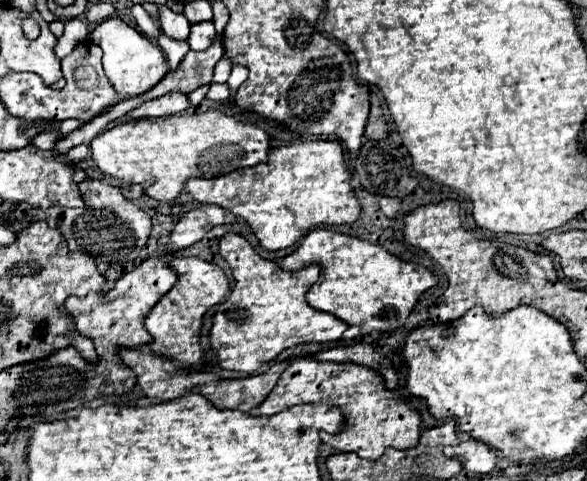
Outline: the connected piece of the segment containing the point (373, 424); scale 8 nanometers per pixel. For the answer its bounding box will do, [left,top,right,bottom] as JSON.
[251,357,421,459]

